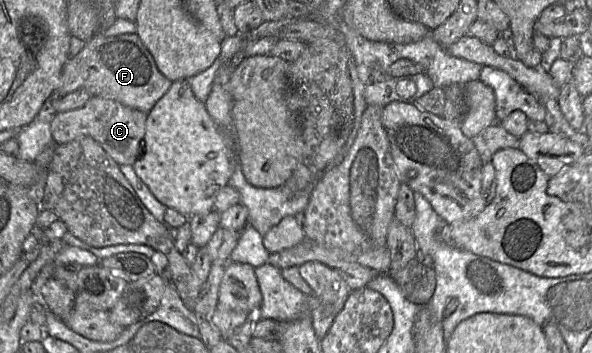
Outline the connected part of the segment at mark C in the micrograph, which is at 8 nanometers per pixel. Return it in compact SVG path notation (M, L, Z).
M93 96L81 108L55 113L50 120L53 141L66 144L79 137L89 136L98 142L119 165L133 165L142 150L147 114L110 99Z

